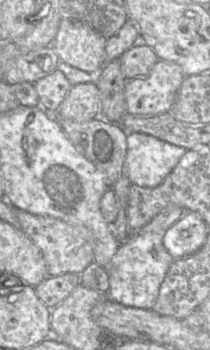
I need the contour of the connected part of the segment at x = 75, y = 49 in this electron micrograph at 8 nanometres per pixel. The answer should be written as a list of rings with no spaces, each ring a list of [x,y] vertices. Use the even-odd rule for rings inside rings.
[[[62,19],[52,46],[61,61],[97,74],[106,63],[106,40],[87,23]]]

